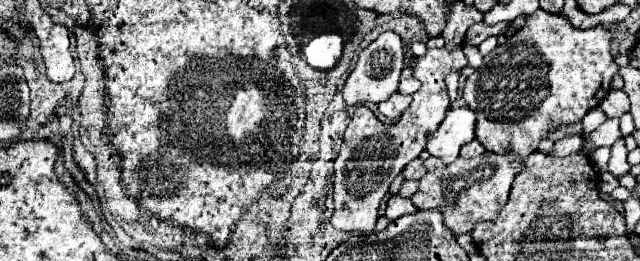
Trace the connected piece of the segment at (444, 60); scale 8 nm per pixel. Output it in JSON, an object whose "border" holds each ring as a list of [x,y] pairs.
{"border":[[[461,45],[455,51],[447,51],[445,47],[427,51],[425,57],[415,61],[415,69],[413,69],[415,79],[421,81],[421,89],[417,93],[413,93],[413,103],[409,105],[409,109],[403,113],[403,117],[395,125],[387,125],[385,133],[381,133],[381,129],[379,129],[379,135],[377,135],[377,127],[347,127],[343,145],[341,145],[341,153],[335,159],[335,189],[333,189],[335,215],[331,219],[331,225],[335,229],[373,233],[375,223],[377,223],[377,211],[379,211],[381,199],[389,191],[389,185],[393,183],[393,179],[403,171],[403,167],[409,161],[413,161],[415,157],[421,155],[421,151],[425,149],[425,143],[427,143],[427,133],[435,131],[435,127],[439,127],[439,123],[445,119],[445,113],[449,109],[445,77],[453,71],[461,71],[463,67],[467,67],[467,57],[463,55]]]}

